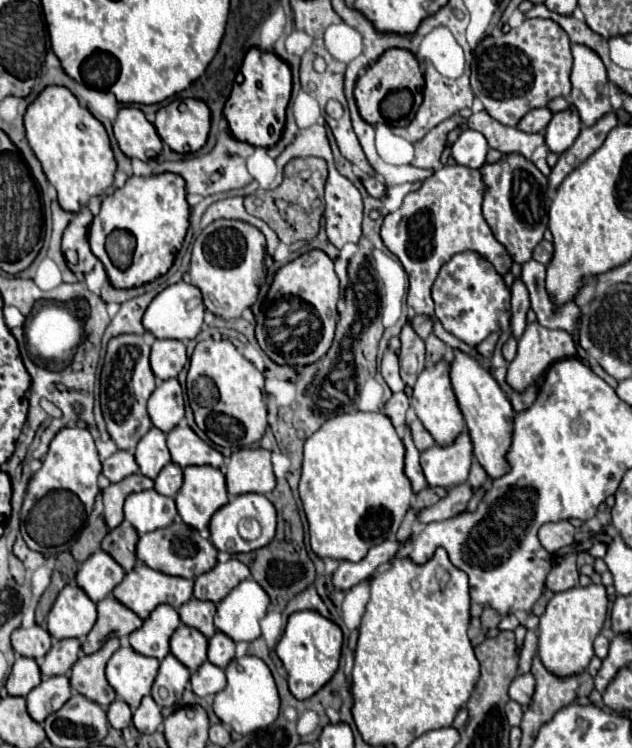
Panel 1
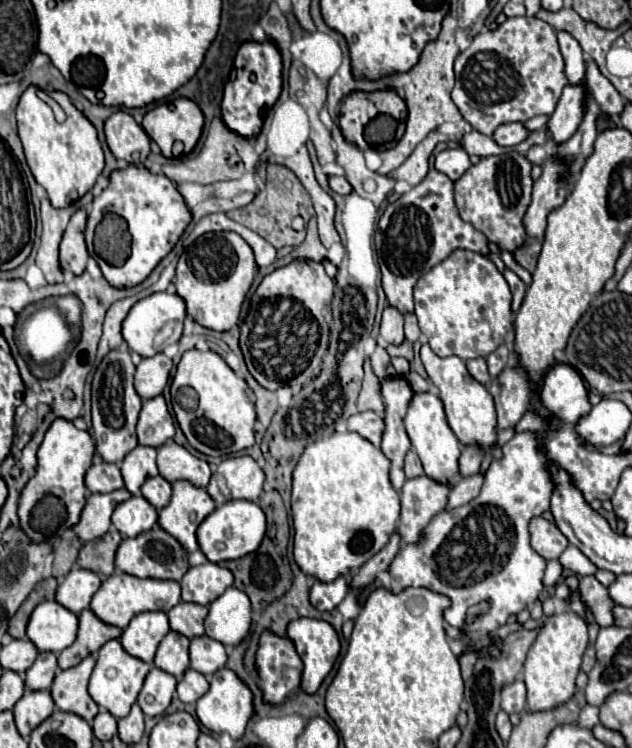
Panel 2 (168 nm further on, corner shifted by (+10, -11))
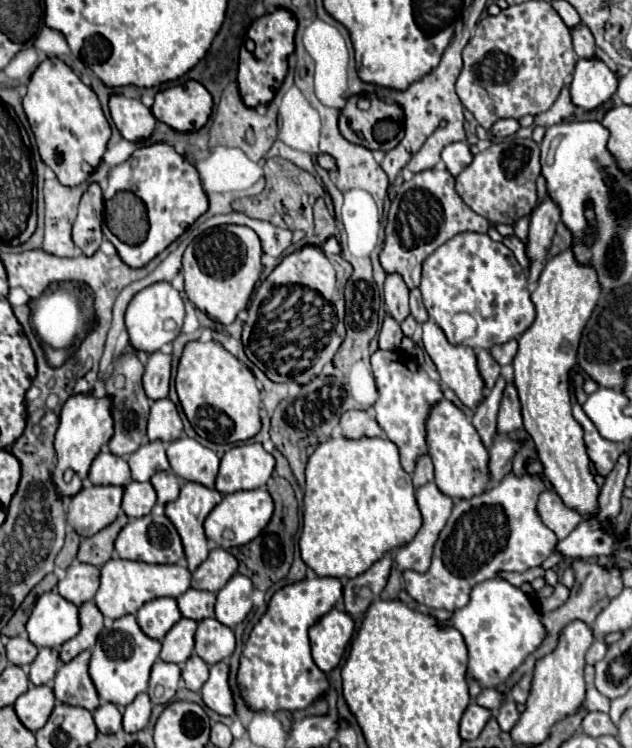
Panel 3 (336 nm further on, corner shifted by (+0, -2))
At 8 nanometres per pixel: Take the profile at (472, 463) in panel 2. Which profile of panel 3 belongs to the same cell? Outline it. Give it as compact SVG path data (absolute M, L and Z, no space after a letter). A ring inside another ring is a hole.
M500 376L496 386L484 394L484 400L480 402L480 406L476 408L476 414L472 418L472 424L478 430L478 434L486 446L490 446L496 436L496 414L500 408L504 388L506 388L506 380Z

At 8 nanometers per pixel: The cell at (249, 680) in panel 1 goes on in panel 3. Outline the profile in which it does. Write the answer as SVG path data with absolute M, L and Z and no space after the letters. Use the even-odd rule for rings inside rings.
M216 662L210 666L210 676L202 686L202 700L218 714L234 716L234 700L228 686L228 664Z

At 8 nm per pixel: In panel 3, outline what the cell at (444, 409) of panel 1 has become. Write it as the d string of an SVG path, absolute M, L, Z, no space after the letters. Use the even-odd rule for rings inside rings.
M440 400L426 422L428 428L428 450L434 462L436 486L450 498L474 498L490 488L492 476L488 470L488 448L482 444L480 434L466 418L466 414L454 406L450 400Z

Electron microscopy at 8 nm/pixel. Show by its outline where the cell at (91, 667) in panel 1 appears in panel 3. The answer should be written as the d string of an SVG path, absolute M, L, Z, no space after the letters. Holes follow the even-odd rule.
M84 650L72 662L62 664L56 672L52 690L56 700L70 706L82 706L94 712L100 704L100 698L88 674L88 658L90 658L90 650Z

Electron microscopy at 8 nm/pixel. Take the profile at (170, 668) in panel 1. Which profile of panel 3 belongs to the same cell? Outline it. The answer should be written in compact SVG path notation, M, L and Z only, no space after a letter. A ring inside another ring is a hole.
M164 660L154 662L150 672L150 686L148 686L148 696L152 704L168 704L178 690L178 682L180 682L178 664Z

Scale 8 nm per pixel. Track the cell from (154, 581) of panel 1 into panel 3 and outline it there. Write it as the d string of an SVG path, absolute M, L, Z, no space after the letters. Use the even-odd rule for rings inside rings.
M114 556L100 568L100 588L94 596L94 602L106 618L116 620L126 614L136 614L138 608L148 600L160 596L178 598L188 588L190 588L190 572L182 564L146 564Z

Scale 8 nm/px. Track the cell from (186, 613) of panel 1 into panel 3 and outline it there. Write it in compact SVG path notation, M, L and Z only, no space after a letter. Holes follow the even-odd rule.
M188 588L184 594L180 594L180 598L176 598L176 602L178 602L178 608L180 608L184 618L200 622L204 618L212 618L214 616L216 594Z

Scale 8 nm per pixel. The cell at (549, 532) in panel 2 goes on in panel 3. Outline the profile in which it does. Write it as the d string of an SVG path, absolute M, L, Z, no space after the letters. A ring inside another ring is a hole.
M552 488L540 492L538 514L542 522L558 536L558 540L566 538L582 522L582 514L578 510L568 508Z

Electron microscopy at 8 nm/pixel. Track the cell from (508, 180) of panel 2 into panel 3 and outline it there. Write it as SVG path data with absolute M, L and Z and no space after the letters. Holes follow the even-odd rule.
M512 138L490 144L486 150L478 152L468 168L464 168L456 178L458 196L480 216L488 218L492 224L514 224L516 220L528 216L536 206L536 178L540 174L540 146L532 138Z

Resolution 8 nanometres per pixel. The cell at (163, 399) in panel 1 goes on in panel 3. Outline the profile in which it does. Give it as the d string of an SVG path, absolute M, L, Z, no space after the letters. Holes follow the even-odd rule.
M170 398L152 402L148 418L148 438L160 442L172 442L182 434L180 414Z

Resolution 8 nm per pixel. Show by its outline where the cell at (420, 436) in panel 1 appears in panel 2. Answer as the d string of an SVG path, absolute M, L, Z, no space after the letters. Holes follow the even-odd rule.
M410 449L410 451L406 453L404 473L406 473L406 477L408 477L408 479L410 479L410 477L418 477L418 475L422 475L422 473L424 473L422 463L420 463L420 459L418 459L418 453L416 453L414 449Z

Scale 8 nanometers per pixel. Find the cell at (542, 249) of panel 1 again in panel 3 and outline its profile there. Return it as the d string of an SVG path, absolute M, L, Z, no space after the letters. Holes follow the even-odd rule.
M558 224L558 228L556 228L556 236L554 236L554 240L552 240L550 256L556 256L556 254L564 252L564 250L570 246L570 242L572 242L572 236L570 236L568 228L566 228L564 224Z

